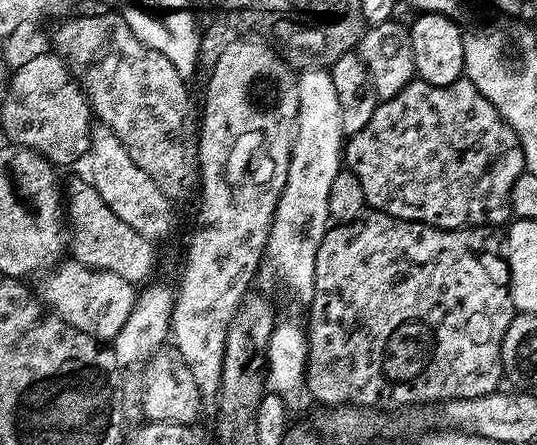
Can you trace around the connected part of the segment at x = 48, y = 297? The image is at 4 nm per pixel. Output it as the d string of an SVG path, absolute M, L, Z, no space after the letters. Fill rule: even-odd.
M72 260L58 262L41 280L41 290L39 286L41 301L50 310L54 310L67 324L79 328L79 332L90 334L90 336L98 340L111 340L119 332L119 328L123 328L123 324L127 324L127 316L131 316L131 308L138 296L134 283L123 280L123 276L115 276L115 272L92 270Z

